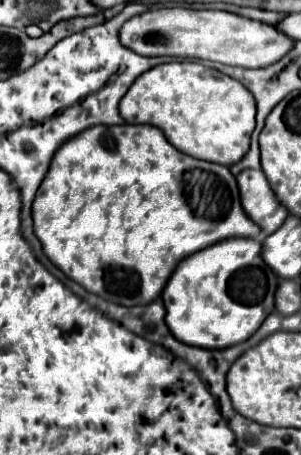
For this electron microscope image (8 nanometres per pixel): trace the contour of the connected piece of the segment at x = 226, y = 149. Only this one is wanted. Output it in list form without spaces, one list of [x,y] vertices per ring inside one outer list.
[[[165,63],[137,77],[119,103],[121,117],[131,125],[159,127],[169,143],[185,155],[235,165],[247,151],[255,129],[255,99],[237,79],[201,63]]]

